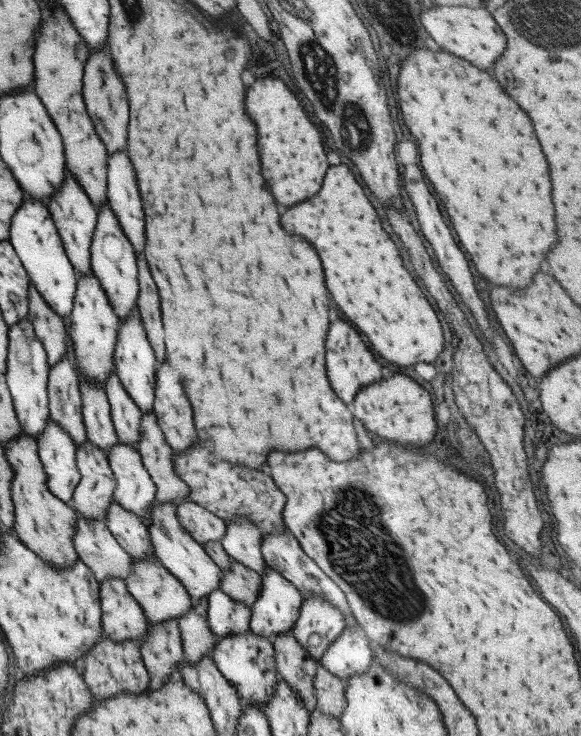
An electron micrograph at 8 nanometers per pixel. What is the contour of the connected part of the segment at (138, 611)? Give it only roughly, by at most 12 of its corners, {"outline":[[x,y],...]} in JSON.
{"outline":[[126,583],[99,585],[101,626],[114,642],[143,641],[149,621]]}

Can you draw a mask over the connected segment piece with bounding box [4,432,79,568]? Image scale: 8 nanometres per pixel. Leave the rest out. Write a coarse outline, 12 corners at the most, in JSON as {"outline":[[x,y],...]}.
{"outline":[[36,439],[4,444],[19,541],[55,568],[79,559],[78,514],[48,490]]}

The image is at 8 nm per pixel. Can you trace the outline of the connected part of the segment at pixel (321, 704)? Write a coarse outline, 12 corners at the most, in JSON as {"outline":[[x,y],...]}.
{"outline":[[320,664],[313,687],[317,709],[341,718],[345,682]]}

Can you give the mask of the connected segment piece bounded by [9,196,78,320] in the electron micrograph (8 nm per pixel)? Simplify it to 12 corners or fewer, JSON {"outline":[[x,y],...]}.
{"outline":[[26,196],[9,241],[59,316],[73,311],[78,272],[47,203]]}

